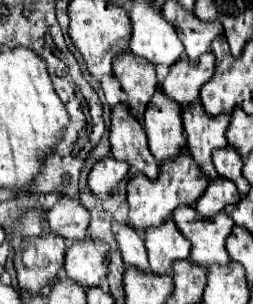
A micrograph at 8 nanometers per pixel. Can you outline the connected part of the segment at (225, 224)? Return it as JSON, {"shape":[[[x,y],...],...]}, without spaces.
{"shape":[[[178,206],[174,212],[174,222],[192,244],[188,256],[190,262],[200,266],[228,264],[230,256],[226,252],[226,238],[234,222],[224,210],[212,218],[200,218],[192,206]]]}

